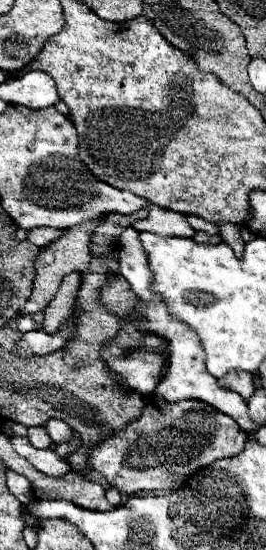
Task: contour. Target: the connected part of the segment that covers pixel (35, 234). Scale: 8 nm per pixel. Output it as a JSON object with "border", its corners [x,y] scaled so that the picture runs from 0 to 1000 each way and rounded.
{"border":[[[143,413],[143,416],[120,416],[105,420],[105,438],[135,449],[173,449],[188,438],[218,435],[233,427],[233,420],[218,416],[173,416],[173,413]]]}

